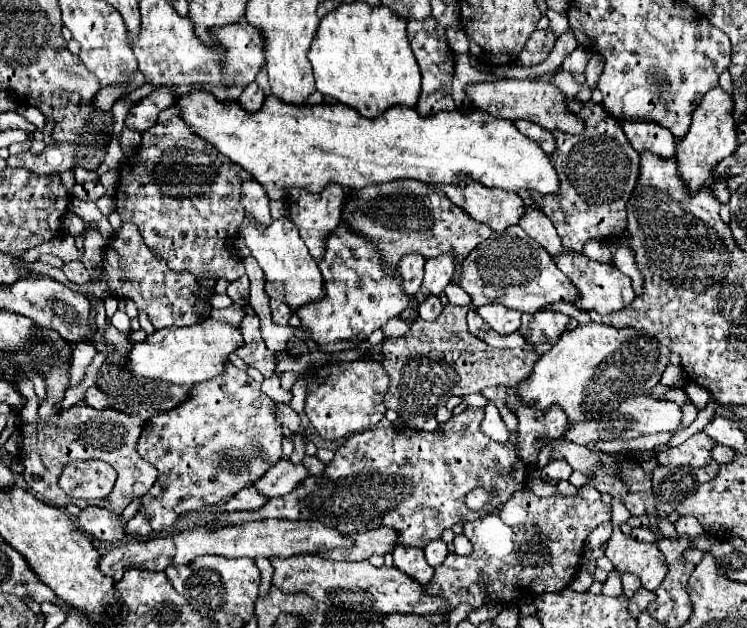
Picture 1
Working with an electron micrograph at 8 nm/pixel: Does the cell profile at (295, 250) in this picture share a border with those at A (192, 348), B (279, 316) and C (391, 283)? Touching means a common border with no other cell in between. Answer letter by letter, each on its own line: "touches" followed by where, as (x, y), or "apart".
A: apart
B: touches (284, 303)
C: touches (324, 287)

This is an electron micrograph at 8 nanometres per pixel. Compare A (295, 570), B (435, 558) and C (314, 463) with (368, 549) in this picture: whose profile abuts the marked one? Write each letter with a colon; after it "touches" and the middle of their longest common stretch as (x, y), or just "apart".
A: touches (343, 560)
B: apart
C: apart

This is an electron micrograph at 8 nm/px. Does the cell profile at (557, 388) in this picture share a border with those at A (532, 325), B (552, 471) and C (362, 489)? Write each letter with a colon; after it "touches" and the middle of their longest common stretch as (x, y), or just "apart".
A: touches (560, 338)
B: apart
C: touches (542, 410)

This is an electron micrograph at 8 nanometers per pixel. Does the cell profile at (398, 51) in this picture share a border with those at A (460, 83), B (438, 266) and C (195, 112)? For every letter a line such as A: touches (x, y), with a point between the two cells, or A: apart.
A: apart
B: apart
C: touches (374, 116)

